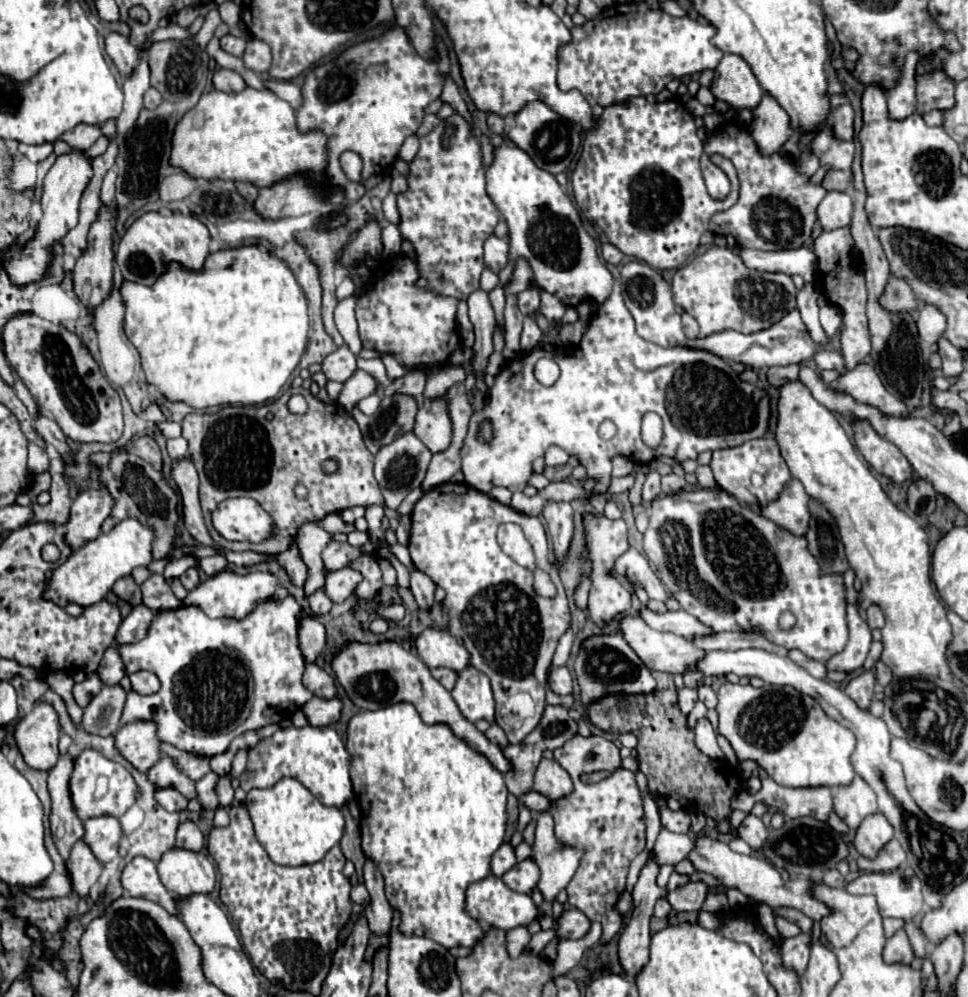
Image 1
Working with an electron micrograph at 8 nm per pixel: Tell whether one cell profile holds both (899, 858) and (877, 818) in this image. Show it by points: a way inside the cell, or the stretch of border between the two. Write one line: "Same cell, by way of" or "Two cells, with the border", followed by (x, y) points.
Two cells, with the border (857, 855), (875, 857), (876, 853), (879, 853), (879, 850), (883, 848), (883, 846), (887, 844), (888, 841), (891, 841), (894, 837)

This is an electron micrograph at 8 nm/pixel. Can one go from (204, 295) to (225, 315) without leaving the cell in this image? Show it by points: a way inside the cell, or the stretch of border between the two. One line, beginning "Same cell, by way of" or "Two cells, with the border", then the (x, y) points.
Same cell, by way of (212, 308)

